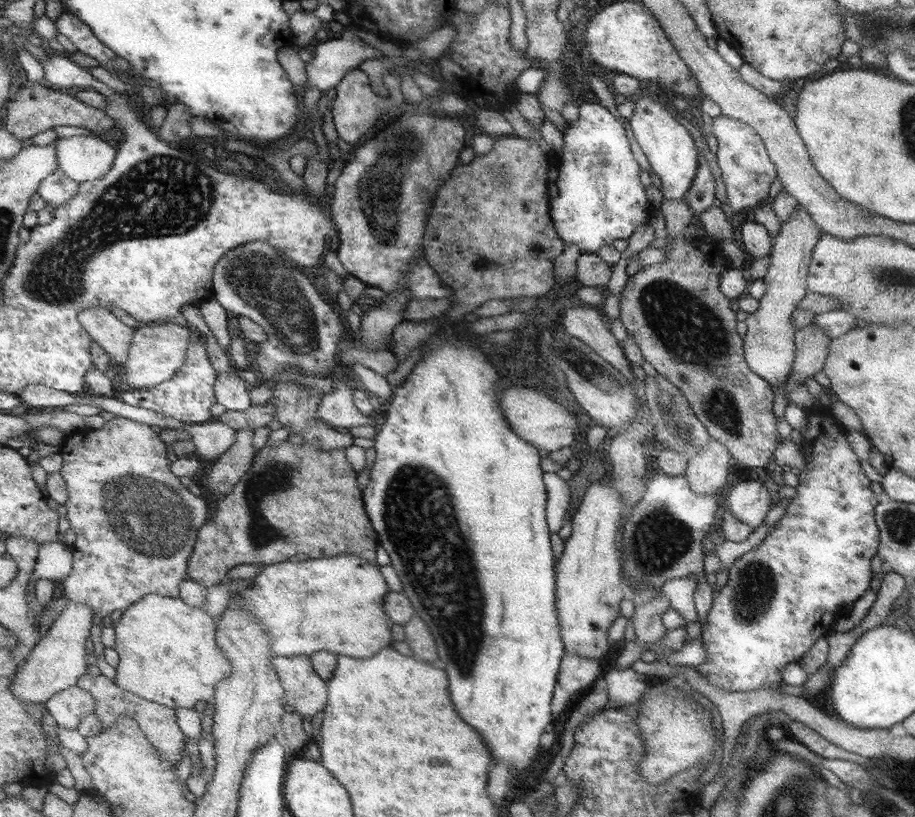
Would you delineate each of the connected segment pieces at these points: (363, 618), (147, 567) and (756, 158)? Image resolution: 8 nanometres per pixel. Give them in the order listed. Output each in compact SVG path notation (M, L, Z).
M346 554L296 563L287 560L274 565L262 565L260 573L252 579L252 587L246 590L249 608L262 625L268 626L273 656L309 657L318 651L327 651L363 659L393 643L393 622L383 608L387 584L383 582L379 568L375 564L367 564L365 559Z
M115 417L108 420L100 429L95 429L93 432L95 436L91 440L81 440L83 444L79 444L75 450L83 450L83 452L93 452L93 454L111 454L111 456L83 456L83 464L81 460L65 460L63 468L60 470L64 480L69 487L69 500L65 506L67 508L67 518L70 521L71 529L76 532L77 540L74 542L73 556L74 565L70 575L59 582L60 587L64 590L64 596L69 600L76 602L77 604L85 604L88 606L95 616L99 618L105 618L113 614L115 610L122 612L130 609L136 602L142 600L145 596L151 594L158 594L159 596L167 598L177 598L177 584L183 581L188 569L188 561L190 560L190 554L193 552L193 542L197 540L197 534L201 524L206 524L209 519L209 513L207 502L205 498L195 498L193 493L189 494L175 477L173 471L167 470L167 466L170 466L165 458L165 446L161 438L157 438L157 434L153 431L153 428L148 424L141 422L135 422L134 420Z
M721 114L712 118L711 132L717 141L716 164L721 172L727 205L731 211L737 213L767 198L769 184L776 177L776 168L769 160L760 136L746 124Z

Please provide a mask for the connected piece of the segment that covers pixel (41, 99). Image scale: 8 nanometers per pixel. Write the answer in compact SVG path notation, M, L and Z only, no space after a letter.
M42 81L27 82L19 88L13 101L6 105L7 115L4 122L6 129L21 140L33 138L56 126L76 126L100 133L115 126L116 120L111 118L103 109L89 106L81 102L75 95L54 91L45 86Z

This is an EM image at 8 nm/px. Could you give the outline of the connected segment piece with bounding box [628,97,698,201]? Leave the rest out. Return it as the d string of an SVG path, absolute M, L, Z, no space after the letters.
M649 97L640 98L634 102L634 110L628 123L650 168L659 177L662 199L683 200L683 196L690 190L691 181L694 180L695 171L698 169L697 150L689 132L685 132L685 128L681 128L669 116L659 101Z

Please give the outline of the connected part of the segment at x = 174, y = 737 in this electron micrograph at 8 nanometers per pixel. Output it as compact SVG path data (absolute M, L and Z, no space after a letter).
M85 673L79 678L77 685L83 690L87 690L95 698L95 711L93 713L97 716L103 729L115 726L115 722L123 716L133 718L139 724L139 728L147 733L149 742L155 746L161 760L175 766L181 760L181 738L184 736L177 725L175 710L161 706L156 702L149 702L129 691L123 691L117 687L115 680L111 680L107 676Z

